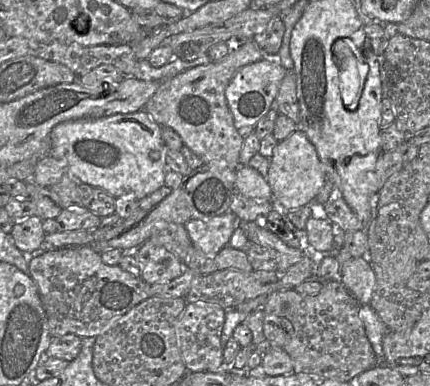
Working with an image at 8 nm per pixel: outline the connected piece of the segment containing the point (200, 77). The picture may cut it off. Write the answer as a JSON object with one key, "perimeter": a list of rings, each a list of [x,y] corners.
{"perimeter":[[[253,40],[231,43],[231,51],[221,61],[200,65],[161,81],[143,110],[161,126],[173,129],[184,145],[204,163],[224,160],[232,169],[240,166],[244,137],[235,127],[226,99],[226,88],[242,67],[262,60],[266,55]]]}

